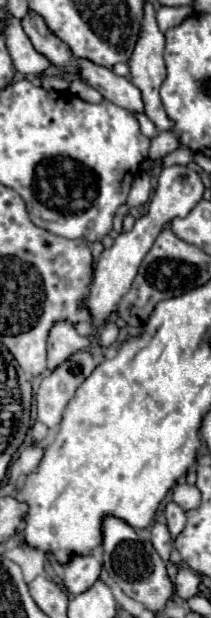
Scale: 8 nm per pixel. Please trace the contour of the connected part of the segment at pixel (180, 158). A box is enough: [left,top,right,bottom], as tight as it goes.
[162,148,194,166]

